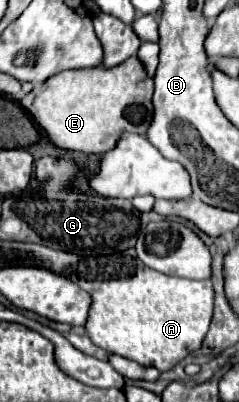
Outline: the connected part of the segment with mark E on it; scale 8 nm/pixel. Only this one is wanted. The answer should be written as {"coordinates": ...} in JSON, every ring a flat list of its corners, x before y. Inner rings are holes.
{"coordinates":[[138,57,104,69,68,69,48,77,20,99,20,105,32,115,42,135,60,149,102,155,116,145,120,131,144,135,152,121,154,81,146,75]]}

